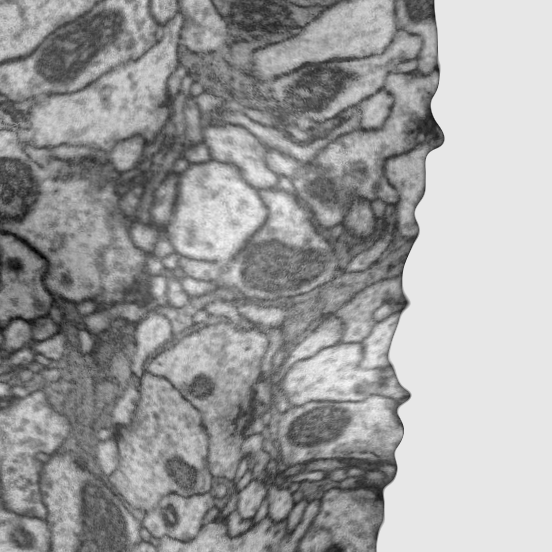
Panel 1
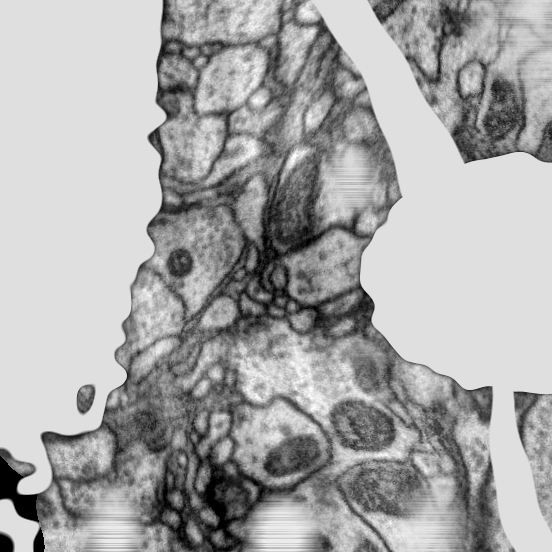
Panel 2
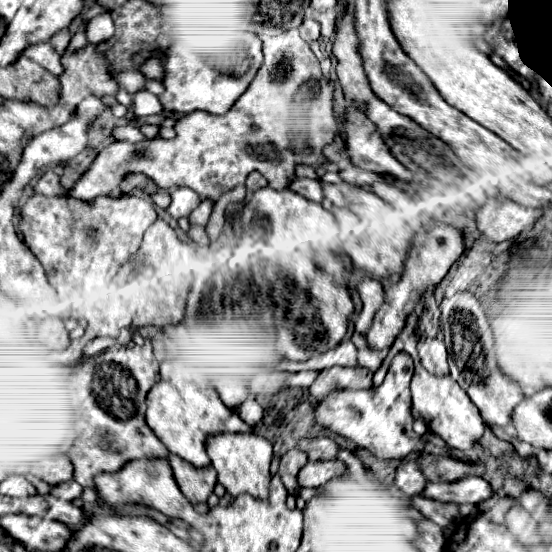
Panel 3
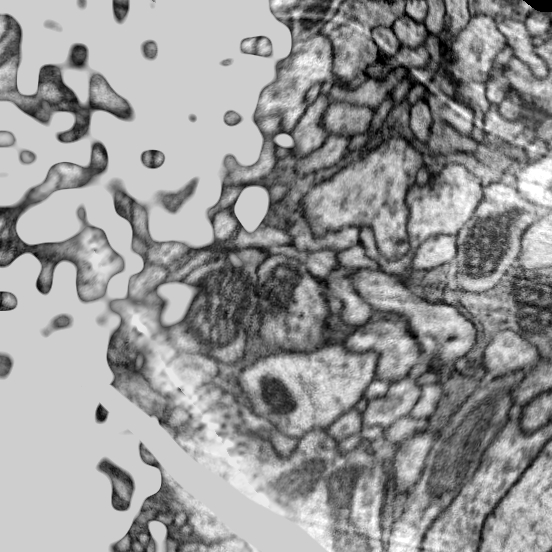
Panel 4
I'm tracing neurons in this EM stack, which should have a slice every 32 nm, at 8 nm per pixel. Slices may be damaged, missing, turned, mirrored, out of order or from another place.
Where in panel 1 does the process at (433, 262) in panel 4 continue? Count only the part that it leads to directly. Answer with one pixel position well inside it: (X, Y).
(372, 113)

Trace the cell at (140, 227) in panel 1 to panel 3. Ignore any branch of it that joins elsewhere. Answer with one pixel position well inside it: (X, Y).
(254, 180)

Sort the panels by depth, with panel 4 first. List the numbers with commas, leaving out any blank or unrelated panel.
4, 3, 2, 1

